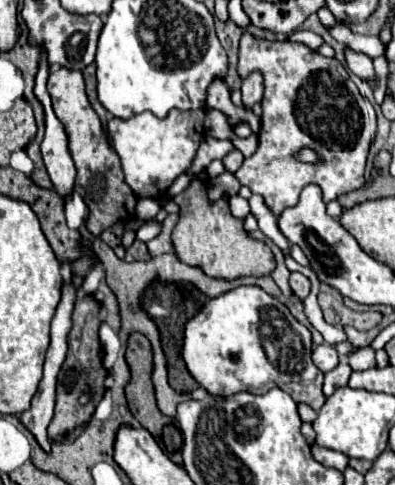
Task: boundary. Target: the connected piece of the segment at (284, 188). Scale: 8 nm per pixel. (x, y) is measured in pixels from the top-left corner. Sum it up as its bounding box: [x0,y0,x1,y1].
[236,33,376,217]

